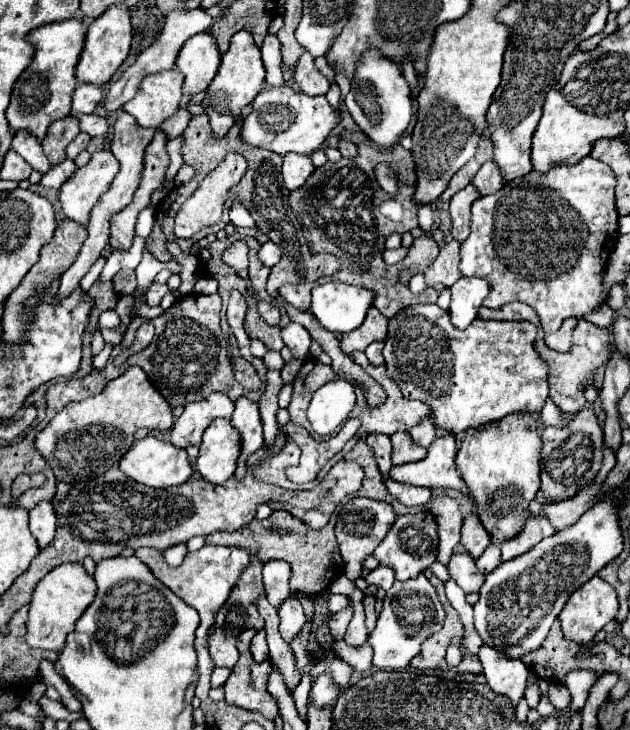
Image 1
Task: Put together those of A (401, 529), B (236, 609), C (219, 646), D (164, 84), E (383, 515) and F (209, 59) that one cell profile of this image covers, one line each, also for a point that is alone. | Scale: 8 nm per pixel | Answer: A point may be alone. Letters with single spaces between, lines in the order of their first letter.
A
B C
D
E
F

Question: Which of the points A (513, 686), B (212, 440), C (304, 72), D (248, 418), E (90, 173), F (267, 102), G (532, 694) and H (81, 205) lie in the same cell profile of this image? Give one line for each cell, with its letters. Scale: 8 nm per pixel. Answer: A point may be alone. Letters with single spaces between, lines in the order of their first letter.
A
B
C
D
E H
F
G

